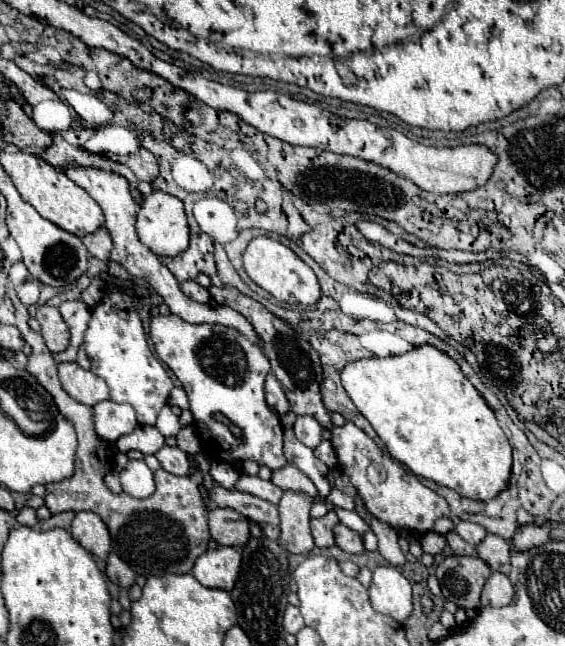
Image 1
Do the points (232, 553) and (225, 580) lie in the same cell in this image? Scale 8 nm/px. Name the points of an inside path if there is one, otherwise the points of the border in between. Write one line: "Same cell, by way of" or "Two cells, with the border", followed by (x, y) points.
Same cell, by way of (232, 567)

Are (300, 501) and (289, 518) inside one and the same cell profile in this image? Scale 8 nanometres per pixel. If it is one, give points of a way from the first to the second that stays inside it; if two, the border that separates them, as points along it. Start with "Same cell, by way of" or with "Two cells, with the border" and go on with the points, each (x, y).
Same cell, by way of (296, 510)

